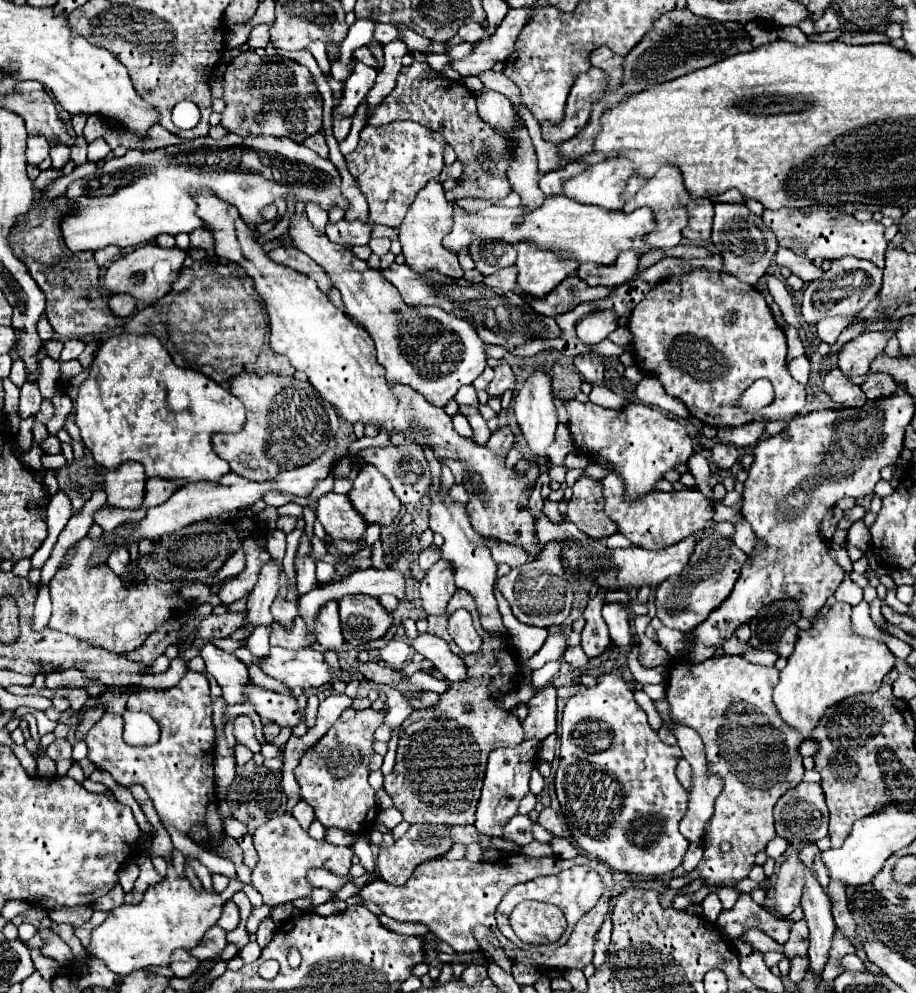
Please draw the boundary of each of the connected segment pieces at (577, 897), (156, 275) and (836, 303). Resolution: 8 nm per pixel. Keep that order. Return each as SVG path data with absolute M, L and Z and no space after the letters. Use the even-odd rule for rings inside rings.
M575 866L575 868L563 870L563 872L555 874L555 876L541 876L541 878L535 878L535 880L531 880L531 882L517 884L517 886L513 886L513 888L505 894L505 898L503 898L501 904L497 906L497 926L499 926L499 930L501 930L501 934L503 934L505 938L509 938L513 944L517 944L519 948L523 948L525 951L531 953L554 951L555 948L559 948L561 944L565 944L567 934L571 932L571 928L577 924L577 920L579 920L585 912L589 912L589 910L597 904L597 900L603 896L603 892L605 892L605 884L603 884L601 876L597 874L597 870L593 870L591 866ZM523 900L551 902L551 904L555 904L557 908L561 908L563 914L567 916L567 930L565 930L565 934L563 934L557 942L553 942L553 944L527 944L527 942L523 942L523 940L519 940L519 938L515 936L511 924L509 924L509 916L511 916L513 908L515 908L519 902L523 902Z
M155 242L143 244L143 246L135 248L133 252L121 256L119 260L111 262L105 276L101 278L101 288L111 294L127 292L137 302L153 302L155 298L161 298L171 290L171 284L177 280L177 272L181 268L185 256L187 256L187 250L181 250L177 246L175 248L161 248Z
M845 256L841 260L833 260L831 268L819 278L819 280L813 280L807 288L805 288L805 294L803 294L803 302L801 302L801 312L803 312L803 318L807 324L815 324L821 314L827 314L827 316L837 316L837 314L859 314L875 296L877 296L877 290L881 288L881 270L867 262L867 260L857 260L853 256ZM821 284L833 284L831 288L823 288Z

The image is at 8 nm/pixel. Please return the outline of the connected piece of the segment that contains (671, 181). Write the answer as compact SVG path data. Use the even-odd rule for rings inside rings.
M665 164L661 170L657 170L657 174L653 178L647 180L647 184L625 204L623 212L633 212L641 206L649 206L655 214L655 222L657 222L657 232L651 232L649 234L649 242L655 246L655 248L673 248L681 242L681 230L685 228L685 222L689 220L689 214L687 214L687 204L691 200L691 194L687 192L685 184L683 184L683 176L681 176L681 170L675 166L675 164Z

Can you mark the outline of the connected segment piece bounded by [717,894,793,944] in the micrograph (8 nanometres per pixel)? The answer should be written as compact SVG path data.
M739 894L735 906L731 910L723 910L717 918L717 926L725 934L745 934L751 928L757 928L765 934L769 934L775 942L785 944L789 940L789 928L793 922L779 920L765 908L757 906L749 894Z

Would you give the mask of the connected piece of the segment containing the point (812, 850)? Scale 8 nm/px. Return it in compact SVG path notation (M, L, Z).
M815 843L808 844L805 846L799 853L799 857L801 858L801 861L813 872L814 877L816 878L816 872L812 868L812 862L815 857L815 855L819 852L819 849Z

